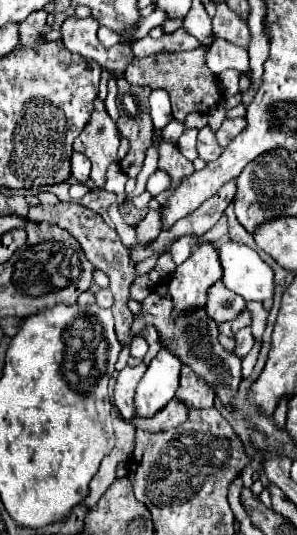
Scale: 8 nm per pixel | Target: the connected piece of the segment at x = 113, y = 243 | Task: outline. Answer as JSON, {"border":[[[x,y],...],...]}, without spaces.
{"border":[[[58,203],[58,205],[30,207],[28,219],[30,221],[48,221],[48,223],[54,223],[54,225],[66,229],[70,235],[74,235],[78,239],[78,243],[82,245],[84,255],[88,257],[88,261],[96,269],[104,271],[110,277],[110,289],[114,293],[114,307],[112,307],[112,311],[114,311],[114,321],[116,321],[116,335],[118,335],[118,341],[122,345],[130,345],[132,339],[134,339],[134,335],[132,335],[134,315],[128,309],[128,299],[130,299],[130,285],[136,279],[136,263],[130,259],[130,251],[120,241],[120,235],[110,225],[106,225],[106,221],[100,215],[96,215],[94,211],[90,211],[90,209],[82,207],[82,205],[76,205],[76,203]]]}

